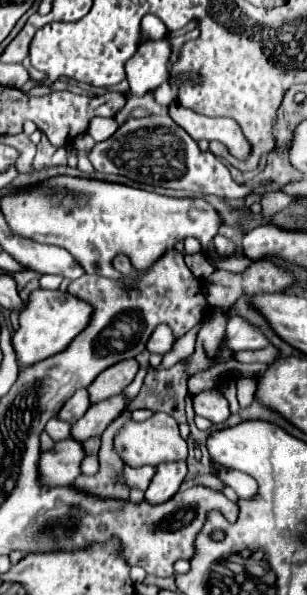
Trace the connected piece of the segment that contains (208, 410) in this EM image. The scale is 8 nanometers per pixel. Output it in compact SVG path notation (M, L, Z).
M207 390L193 396L193 410L195 414L209 418L213 424L221 424L229 418L229 402L219 390Z

